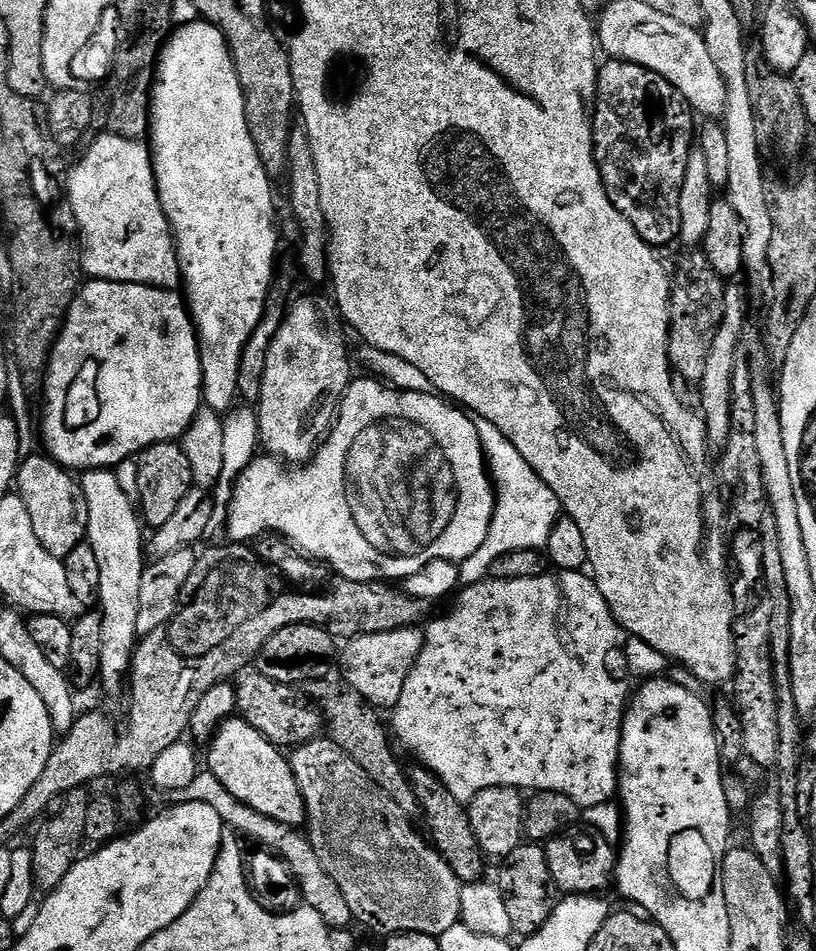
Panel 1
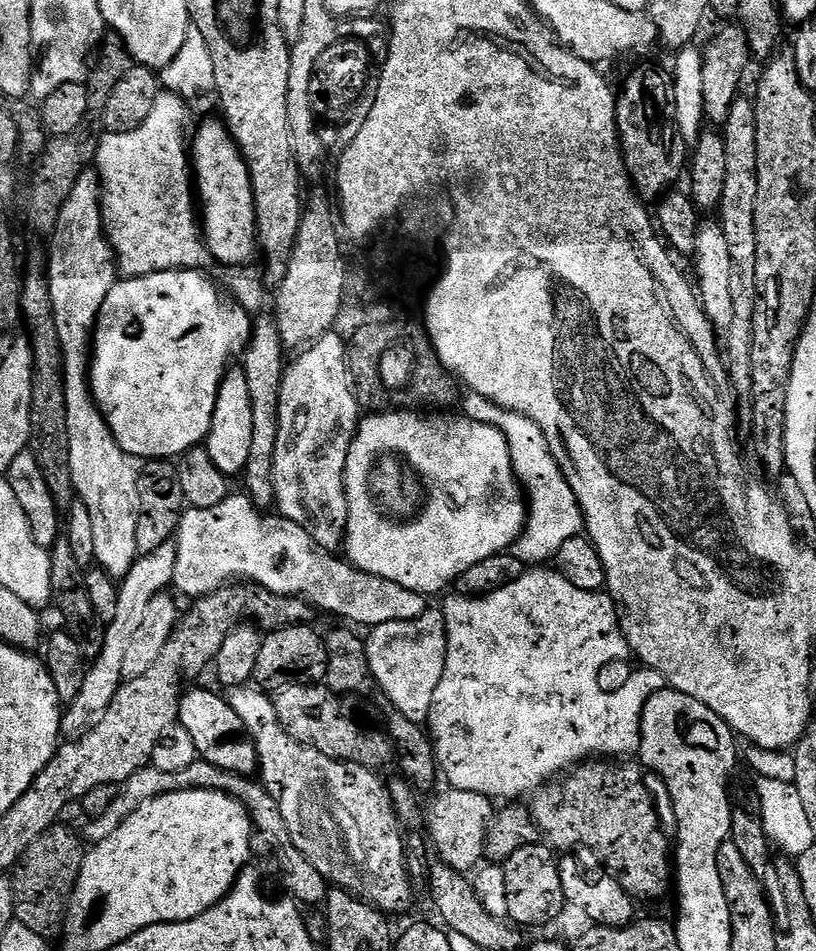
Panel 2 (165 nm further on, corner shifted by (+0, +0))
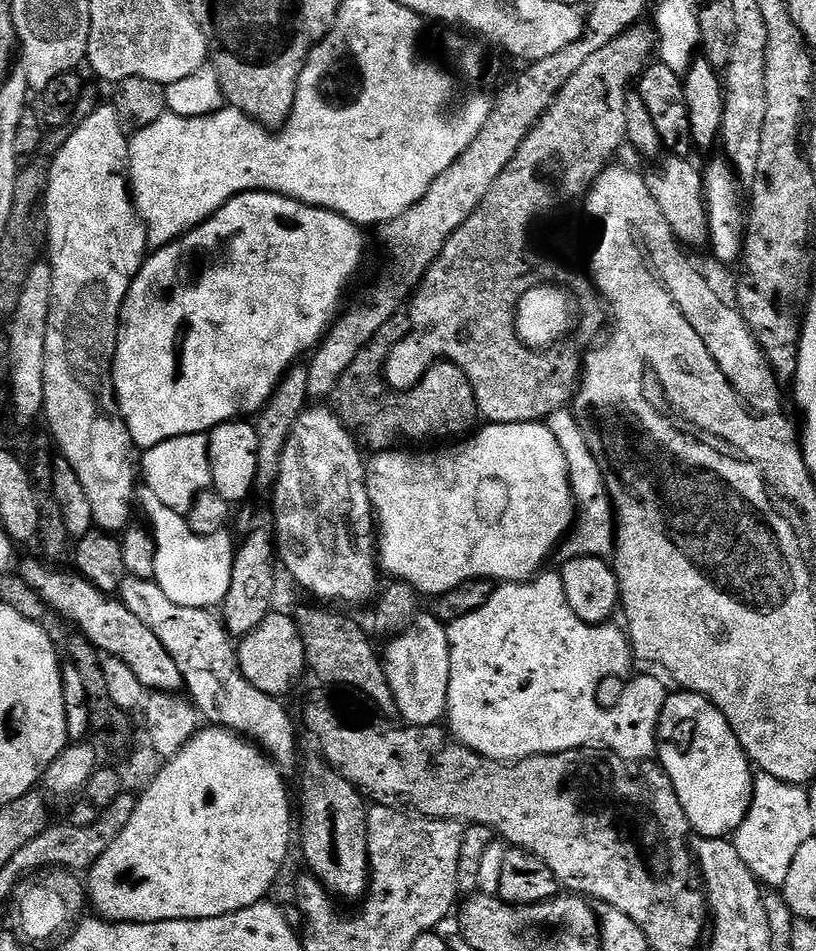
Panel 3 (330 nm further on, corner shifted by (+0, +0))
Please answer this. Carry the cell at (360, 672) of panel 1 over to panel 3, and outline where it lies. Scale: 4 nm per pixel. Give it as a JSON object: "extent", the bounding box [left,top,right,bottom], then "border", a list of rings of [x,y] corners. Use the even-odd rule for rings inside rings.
{"extent":[382,614,450,728],"border":[[[420,614],[405,632],[401,632],[389,644],[392,645],[382,652],[382,661],[390,690],[393,691],[394,700],[398,704],[399,719],[409,728],[439,725],[448,714],[448,691],[450,690],[450,642],[447,627],[431,614]]]}

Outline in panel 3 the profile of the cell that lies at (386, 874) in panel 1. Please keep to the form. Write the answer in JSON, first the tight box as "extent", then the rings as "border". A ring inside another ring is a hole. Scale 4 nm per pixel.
{"extent":[118,575,296,770],"border":[[[129,575],[122,582],[118,599],[126,606],[126,610],[130,610],[130,614],[134,614],[134,618],[146,622],[146,626],[154,630],[154,638],[158,638],[158,642],[166,646],[170,658],[174,658],[174,666],[182,670],[184,688],[199,715],[205,721],[208,719],[209,725],[227,728],[228,731],[251,740],[272,757],[273,764],[288,770],[296,760],[296,728],[292,725],[287,710],[280,705],[283,703],[277,697],[262,694],[262,690],[254,690],[254,686],[246,682],[246,678],[240,673],[236,648],[228,635],[227,628],[224,627],[223,619],[215,611],[206,608],[178,606],[178,602],[170,602],[170,598],[166,598],[162,586],[158,586],[155,580],[143,580]]]}

